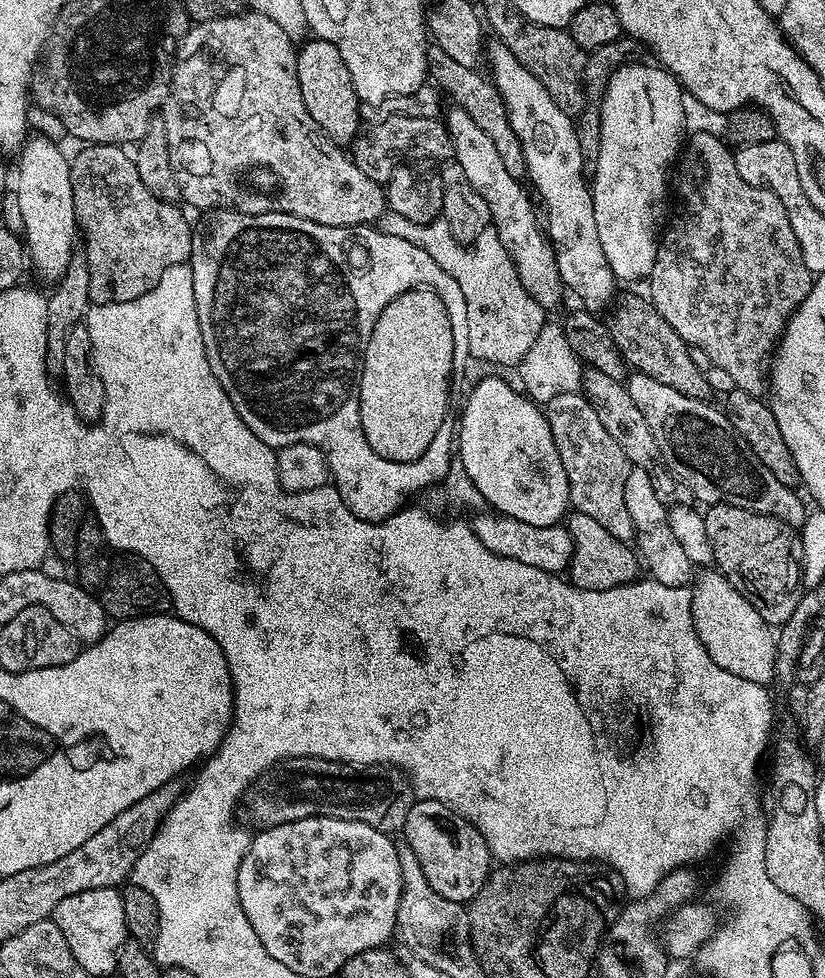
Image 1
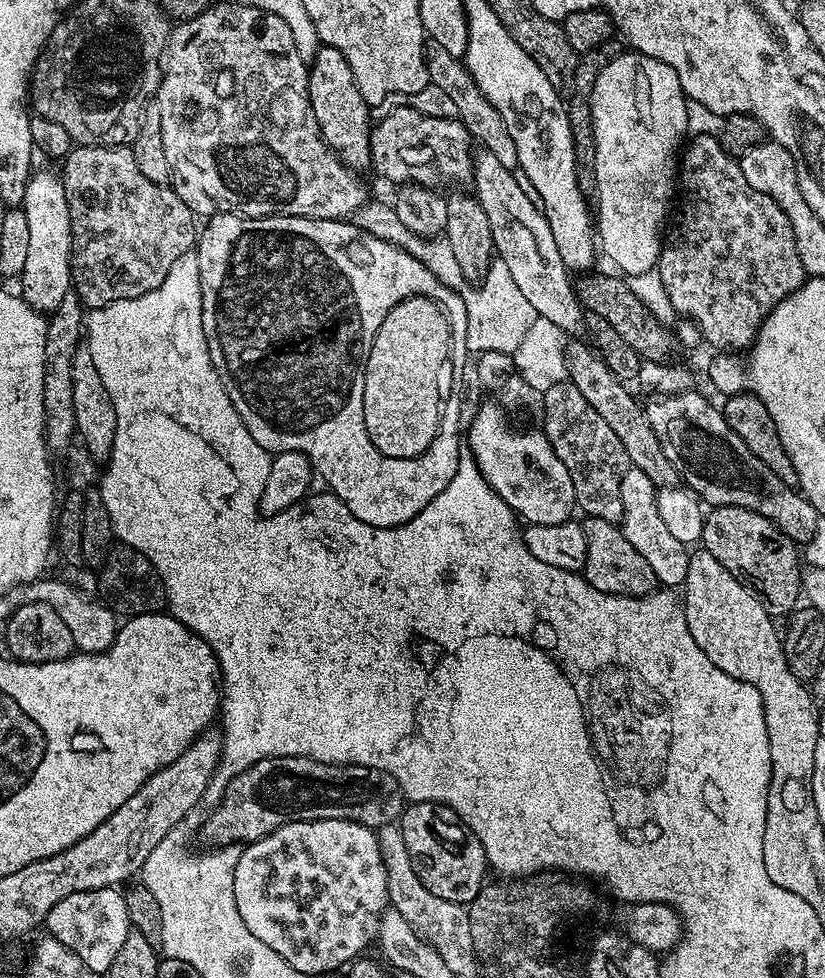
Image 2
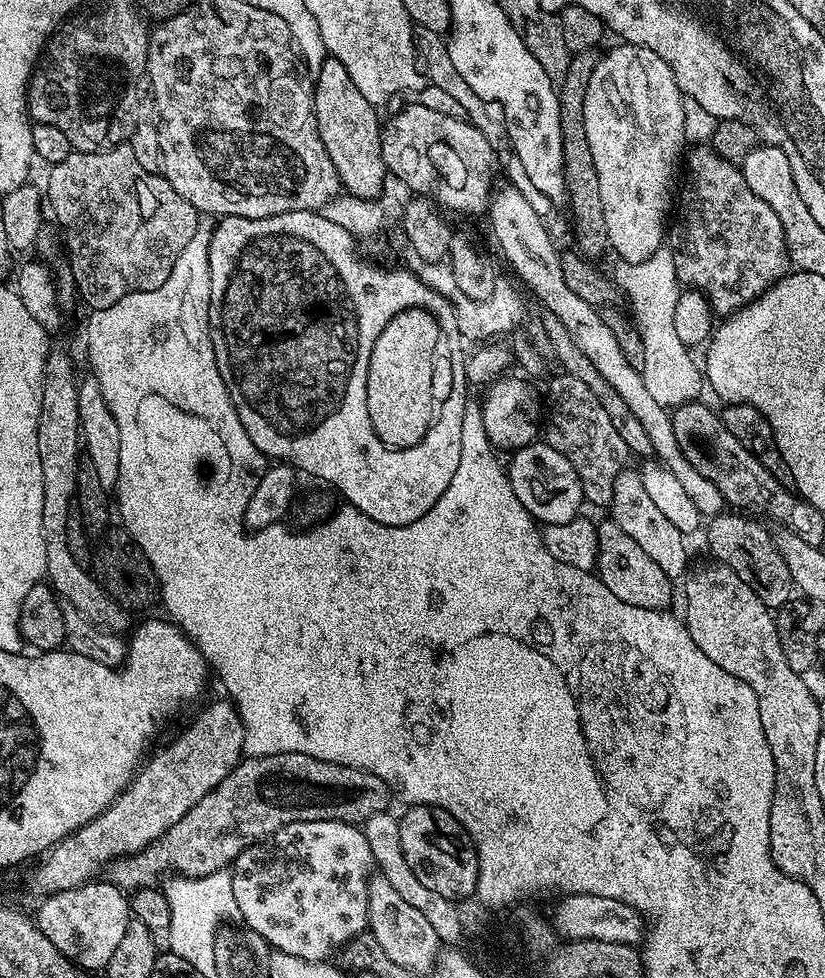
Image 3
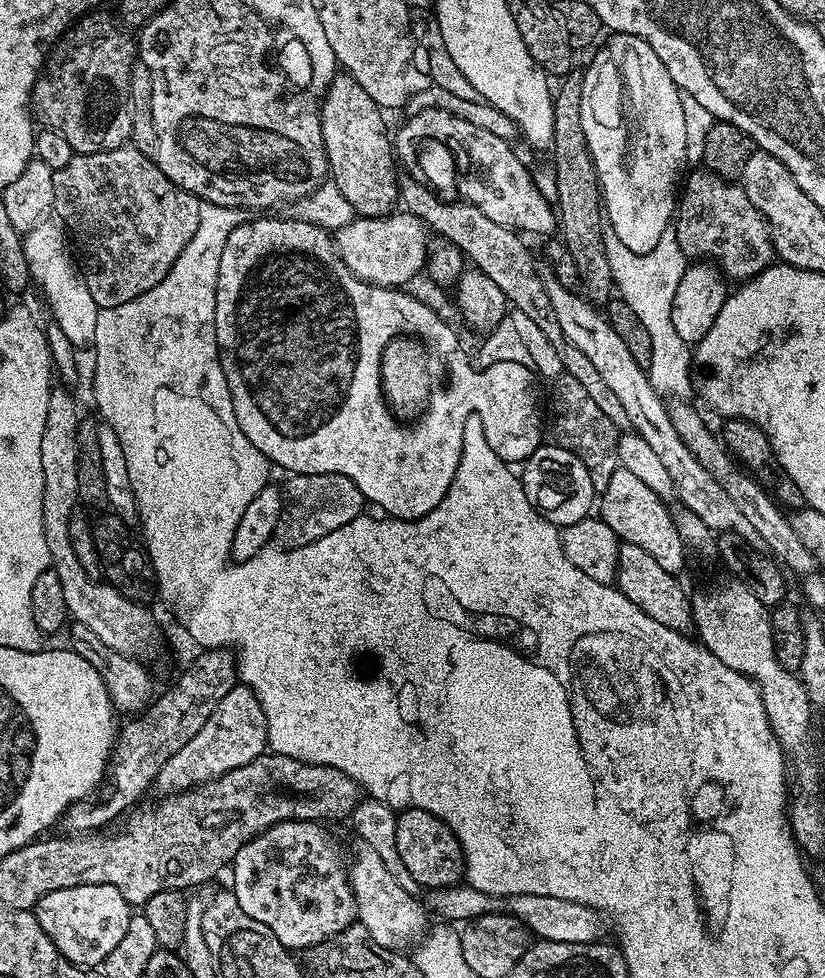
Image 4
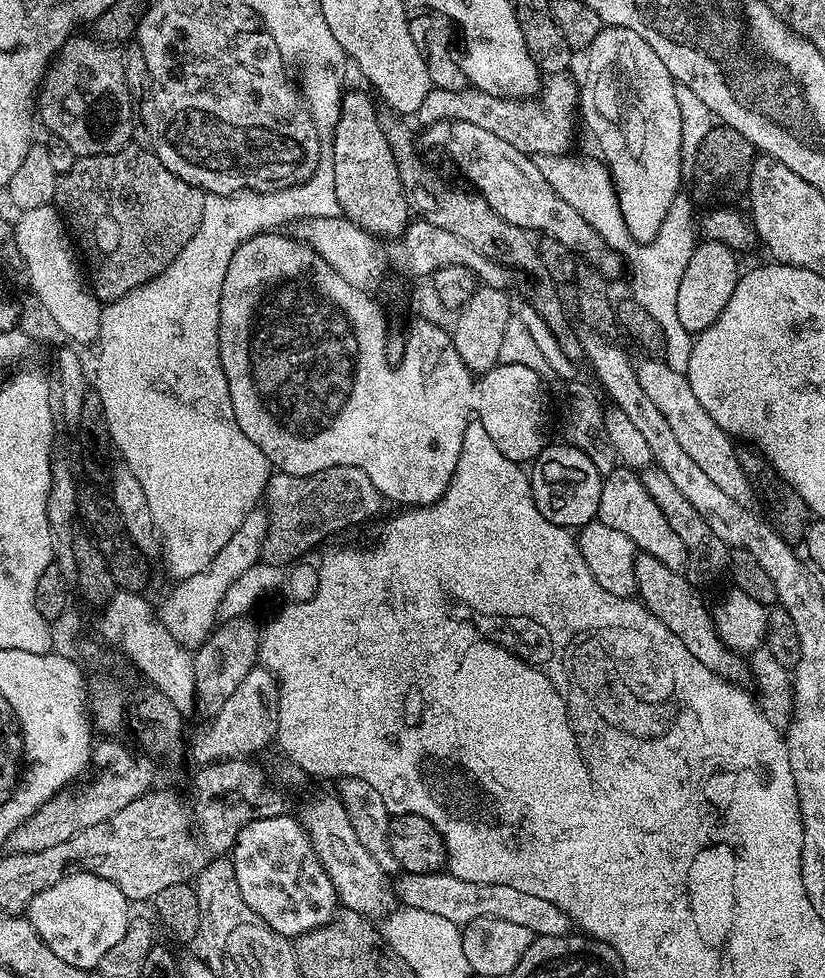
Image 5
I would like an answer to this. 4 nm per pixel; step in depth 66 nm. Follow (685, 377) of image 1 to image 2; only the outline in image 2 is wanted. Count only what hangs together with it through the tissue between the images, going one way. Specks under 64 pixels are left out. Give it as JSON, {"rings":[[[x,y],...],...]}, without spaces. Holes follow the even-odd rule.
{"rings":[[[589,271],[583,278],[575,281],[576,296],[580,303],[591,315],[606,318],[606,322],[610,322],[610,326],[614,326],[614,330],[622,334],[626,346],[630,346],[630,350],[634,350],[645,361],[667,361],[671,357],[668,355],[672,352],[672,346],[674,347],[673,329],[659,324],[654,314],[646,310],[646,306],[642,306],[642,298],[638,298],[634,290],[630,290],[627,279],[619,275],[607,276],[604,272],[596,271]]]}

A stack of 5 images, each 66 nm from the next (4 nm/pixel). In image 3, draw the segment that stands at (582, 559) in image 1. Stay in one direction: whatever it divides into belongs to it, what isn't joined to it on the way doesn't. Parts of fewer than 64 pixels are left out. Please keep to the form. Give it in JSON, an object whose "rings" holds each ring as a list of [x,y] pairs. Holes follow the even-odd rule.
{"rings":[[[604,518],[596,524],[596,566],[595,575],[618,598],[621,602],[626,602],[626,606],[642,606],[646,610],[661,610],[669,607],[672,600],[673,581],[664,573],[662,566],[630,538],[630,534],[622,534],[622,526],[615,524],[611,518]]]}

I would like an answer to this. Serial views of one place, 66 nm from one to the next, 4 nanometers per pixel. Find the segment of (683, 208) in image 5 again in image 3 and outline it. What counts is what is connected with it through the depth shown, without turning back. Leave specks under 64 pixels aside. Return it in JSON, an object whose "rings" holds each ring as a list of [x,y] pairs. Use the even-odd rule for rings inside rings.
{"rings":[[[661,246],[646,262],[637,264],[617,263],[614,283],[632,307],[631,319],[642,334],[646,346],[646,359],[640,367],[646,382],[646,391],[664,408],[675,410],[682,404],[690,404],[701,399],[706,392],[706,380],[701,365],[691,356],[690,348],[682,344],[674,330],[674,308],[682,293],[680,279],[676,276],[672,252]]]}

